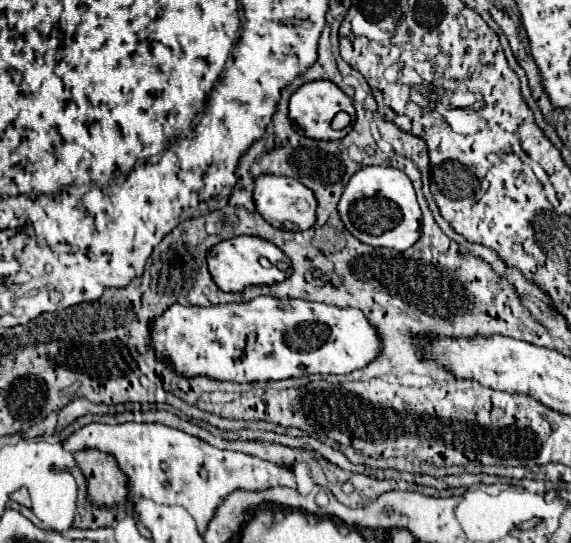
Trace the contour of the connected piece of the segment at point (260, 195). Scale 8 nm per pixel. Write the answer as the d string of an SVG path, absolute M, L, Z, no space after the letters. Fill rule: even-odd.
M264 175L256 179L256 189L254 189L254 203L258 213L274 227L284 229L284 231L306 231L316 223L316 207L318 201L314 193L302 185L296 179L290 177L276 177L276 175Z

